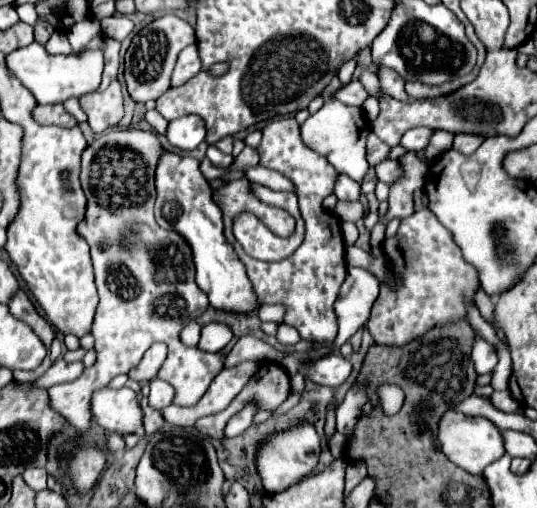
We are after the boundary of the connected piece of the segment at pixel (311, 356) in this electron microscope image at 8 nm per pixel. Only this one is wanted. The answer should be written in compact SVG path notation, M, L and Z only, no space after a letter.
M350 268L348 276L342 284L340 296L336 300L336 314L338 314L338 324L340 332L330 348L320 346L312 352L308 352L304 358L306 360L316 360L320 356L330 356L340 350L340 346L368 322L370 308L374 300L378 298L378 280L368 274L362 268Z

